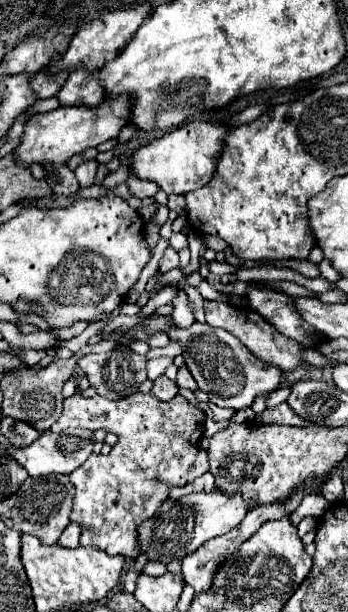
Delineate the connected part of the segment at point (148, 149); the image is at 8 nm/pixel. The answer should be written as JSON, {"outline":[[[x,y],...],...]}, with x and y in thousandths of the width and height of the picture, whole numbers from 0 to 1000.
{"outline":[[[589,198],[537,201],[474,217],[457,227],[428,230],[405,243],[376,253],[376,283],[399,292],[445,296],[480,319],[491,315],[549,315],[583,302],[595,302],[618,283],[624,250],[641,243],[641,224],[652,221],[652,208],[612,204]]]}

